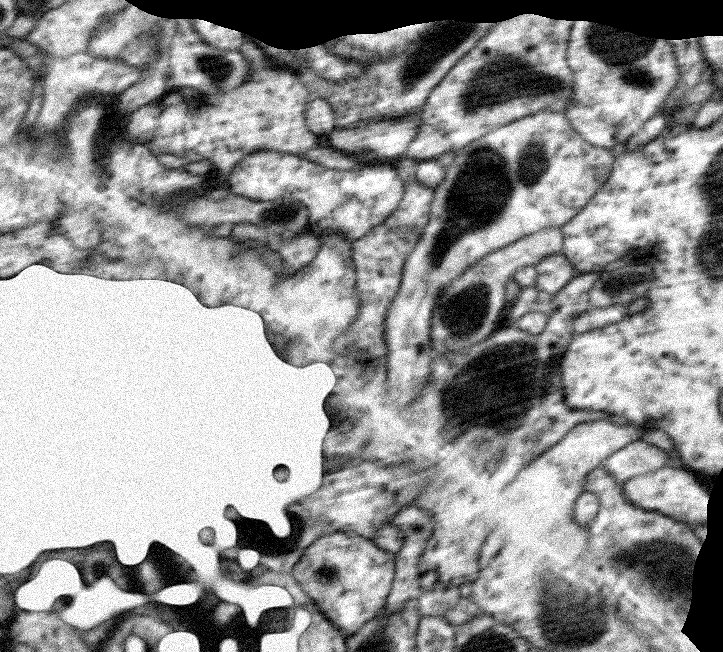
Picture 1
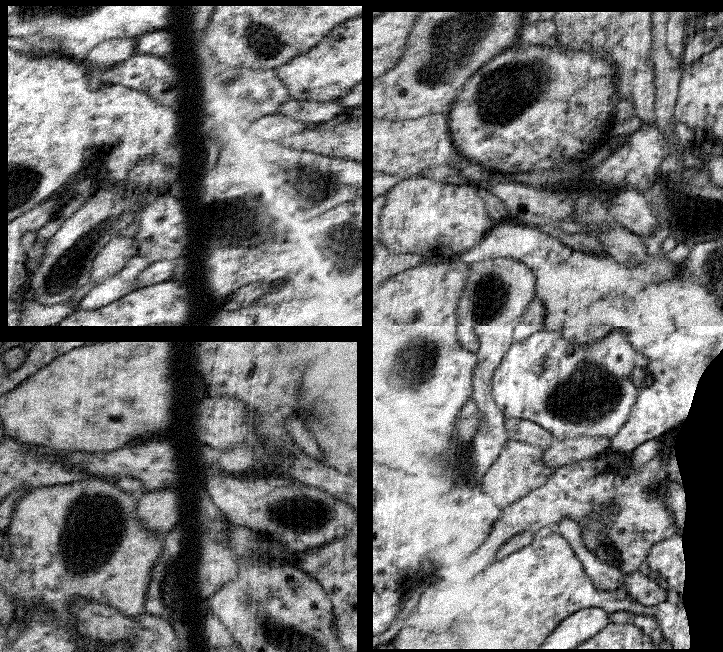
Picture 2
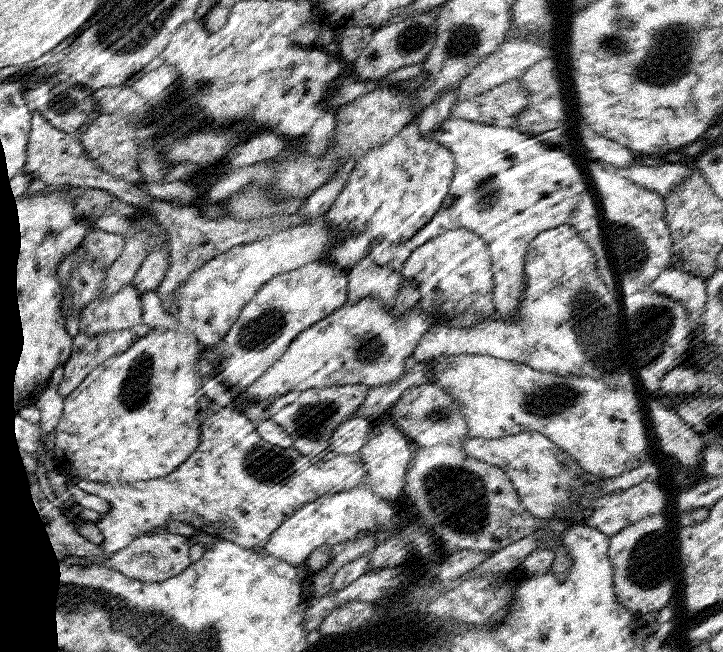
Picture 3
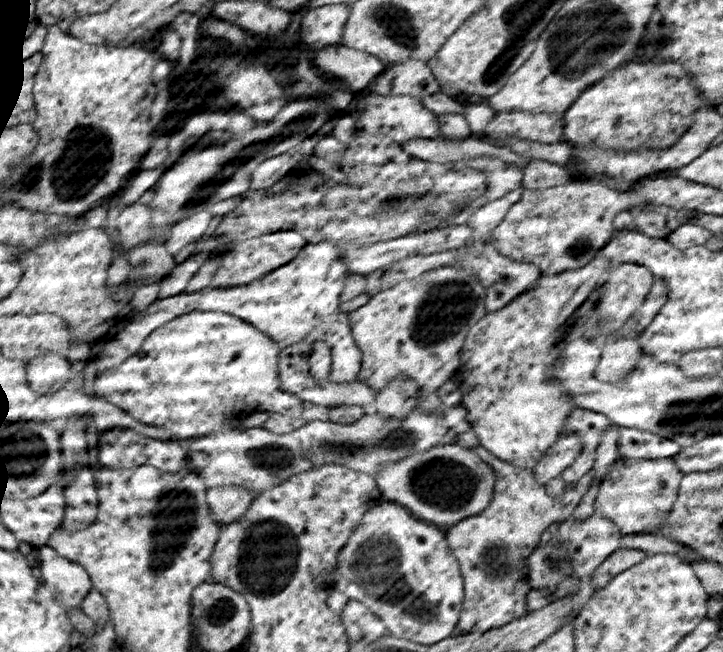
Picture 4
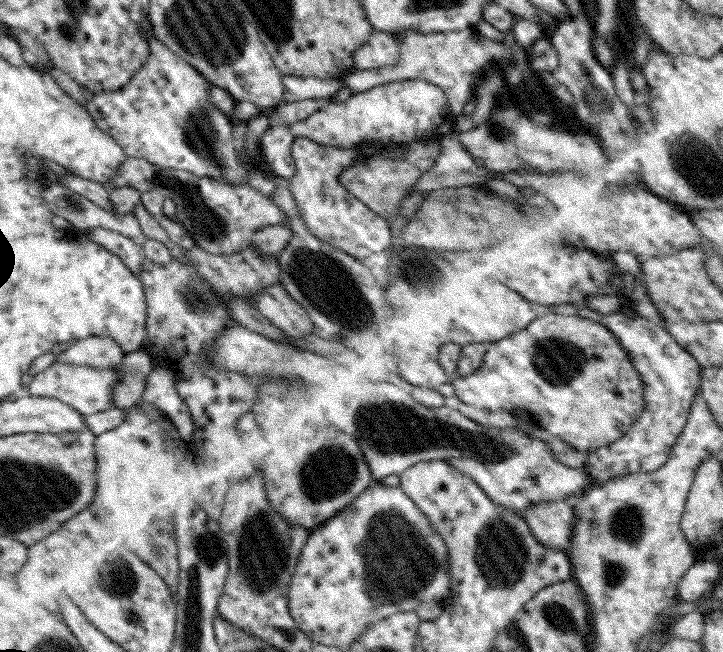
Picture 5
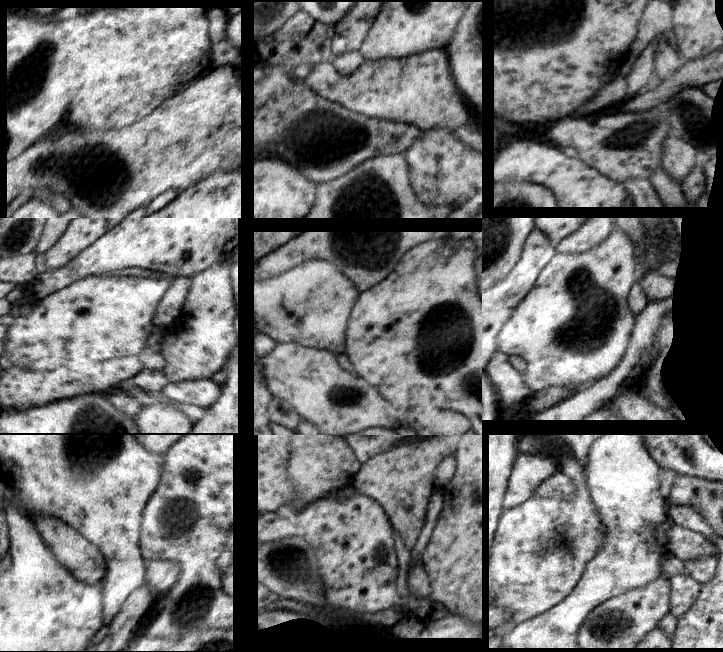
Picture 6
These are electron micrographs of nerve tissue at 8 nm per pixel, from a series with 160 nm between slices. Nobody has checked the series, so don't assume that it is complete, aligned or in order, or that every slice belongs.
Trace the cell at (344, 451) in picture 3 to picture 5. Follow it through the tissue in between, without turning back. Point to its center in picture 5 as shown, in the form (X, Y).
(551, 523)

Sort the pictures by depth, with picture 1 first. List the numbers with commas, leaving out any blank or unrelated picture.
1, 5, 4, 2, 6, 3

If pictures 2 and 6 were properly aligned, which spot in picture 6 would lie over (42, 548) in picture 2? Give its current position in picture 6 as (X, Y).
(32, 480)

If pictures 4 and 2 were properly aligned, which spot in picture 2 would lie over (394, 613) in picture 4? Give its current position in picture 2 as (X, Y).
(251, 640)

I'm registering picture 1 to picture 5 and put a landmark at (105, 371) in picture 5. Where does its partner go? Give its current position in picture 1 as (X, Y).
(588, 449)

